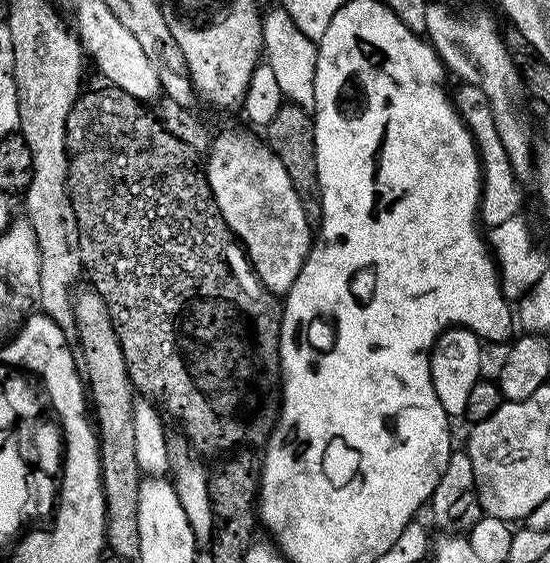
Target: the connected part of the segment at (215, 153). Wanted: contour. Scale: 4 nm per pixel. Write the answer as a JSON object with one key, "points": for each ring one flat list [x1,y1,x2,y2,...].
{"points":[[226,129,211,140,204,157,204,168,212,193,218,193,216,203,222,204,222,210,230,221,229,226,250,258,250,265,262,281,262,286,275,295,289,293,312,244,312,223,306,218,302,200,292,187,292,179,288,179,288,171,284,171,284,163,280,163,261,136,253,137,238,129]]}

